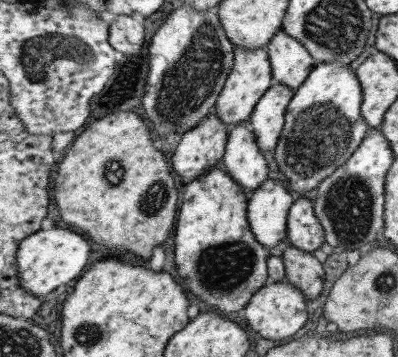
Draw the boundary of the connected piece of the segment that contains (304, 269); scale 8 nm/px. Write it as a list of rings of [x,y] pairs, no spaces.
[[[288,244],[280,258],[285,271],[284,281],[300,290],[306,300],[320,295],[325,273],[322,264],[312,256],[312,252],[300,251]]]

